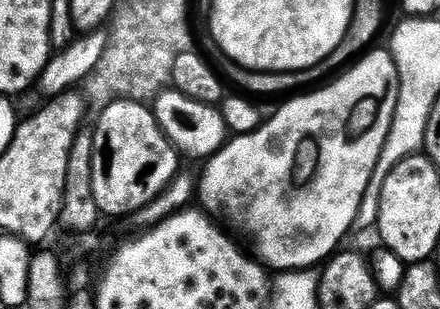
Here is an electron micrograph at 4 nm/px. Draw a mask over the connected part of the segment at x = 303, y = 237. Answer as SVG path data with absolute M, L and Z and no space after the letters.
M391 51L372 52L361 55L343 74L331 82L309 91L304 96L296 96L289 104L284 104L276 113L269 115L265 123L245 136L233 135L228 143L203 165L204 173L198 176L198 204L207 215L215 218L229 233L235 234L241 241L248 240L247 247L257 261L263 262L269 269L295 270L298 268L316 268L323 265L341 247L344 235L353 231L358 210L362 206L362 198L366 194L366 186L374 183L372 175L374 166L378 166L378 158L382 154L382 146L386 142L386 134L390 134L390 122L394 118L394 110L398 106L398 90L400 79L396 63L392 60Z

